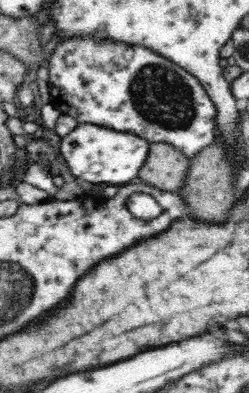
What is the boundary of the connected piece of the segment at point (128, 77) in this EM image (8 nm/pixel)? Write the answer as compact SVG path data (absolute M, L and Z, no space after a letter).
M92 36L68 37L48 56L50 103L78 124L94 124L127 132L143 138L148 144L170 144L193 159L215 140L216 107L200 82L185 69L177 66L158 52L134 46L122 40L102 40Z

